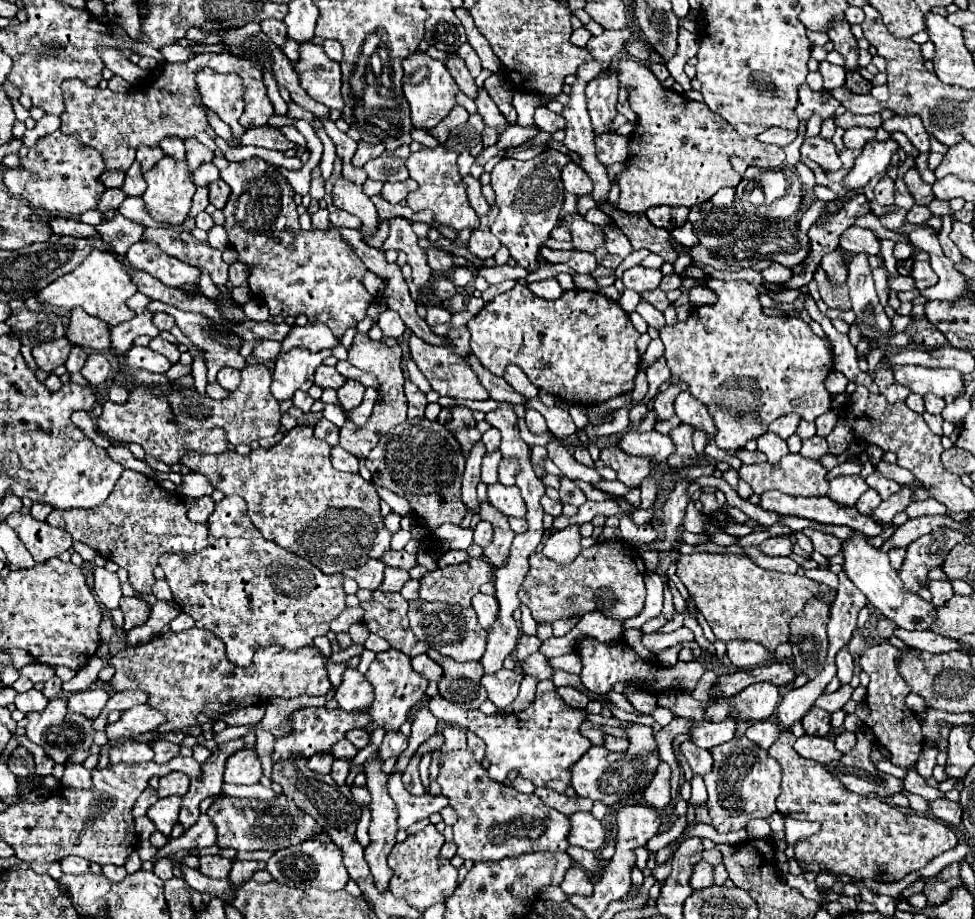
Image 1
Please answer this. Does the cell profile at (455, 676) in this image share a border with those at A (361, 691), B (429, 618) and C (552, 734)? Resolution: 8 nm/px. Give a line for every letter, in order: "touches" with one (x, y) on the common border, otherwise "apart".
A: apart
B: touches (453, 657)
C: touches (457, 703)

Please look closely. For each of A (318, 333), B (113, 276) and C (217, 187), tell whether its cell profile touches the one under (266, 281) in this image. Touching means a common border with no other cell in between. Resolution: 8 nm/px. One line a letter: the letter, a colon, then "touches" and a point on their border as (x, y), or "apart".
A: touches (327, 326)
B: apart
C: touches (229, 191)

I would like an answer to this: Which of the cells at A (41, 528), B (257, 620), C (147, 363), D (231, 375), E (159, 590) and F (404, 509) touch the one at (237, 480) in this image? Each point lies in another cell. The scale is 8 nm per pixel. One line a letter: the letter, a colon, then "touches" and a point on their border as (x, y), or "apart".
A: apart
B: touches (277, 543)
C: apart
D: apart
E: apart
F: touches (376, 491)

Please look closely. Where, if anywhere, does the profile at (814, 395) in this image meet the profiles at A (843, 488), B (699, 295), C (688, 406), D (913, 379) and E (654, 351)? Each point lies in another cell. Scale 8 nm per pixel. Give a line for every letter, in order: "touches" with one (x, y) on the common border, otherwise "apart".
A: apart
B: touches (715, 292)
C: touches (707, 410)
D: apart
E: touches (663, 345)

